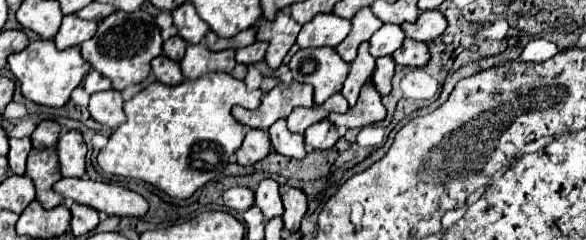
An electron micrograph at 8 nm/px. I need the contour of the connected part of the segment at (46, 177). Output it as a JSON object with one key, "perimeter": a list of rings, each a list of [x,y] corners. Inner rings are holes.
{"perimeter":[[[55,148],[47,150],[31,150],[27,158],[27,176],[33,180],[37,188],[37,202],[43,208],[55,208],[63,204],[63,196],[53,192],[53,184],[61,178],[59,172],[59,162],[57,162],[57,152]]]}

